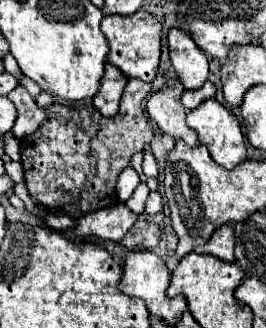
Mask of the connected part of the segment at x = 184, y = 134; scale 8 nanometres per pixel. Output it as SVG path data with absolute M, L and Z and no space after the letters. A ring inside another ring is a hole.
M170 80L162 90L152 94L146 102L148 116L158 128L174 140L184 140L188 146L196 146L198 138L192 128L186 126L186 108L180 102L184 86L180 80Z

